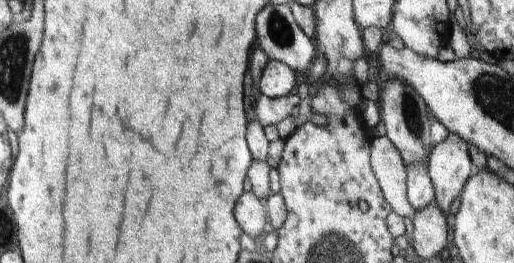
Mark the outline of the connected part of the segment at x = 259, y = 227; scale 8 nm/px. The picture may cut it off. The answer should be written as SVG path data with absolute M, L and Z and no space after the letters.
M253 192L244 193L238 199L238 205L234 209L234 217L242 231L253 239L258 237L264 230L267 220L267 207Z

